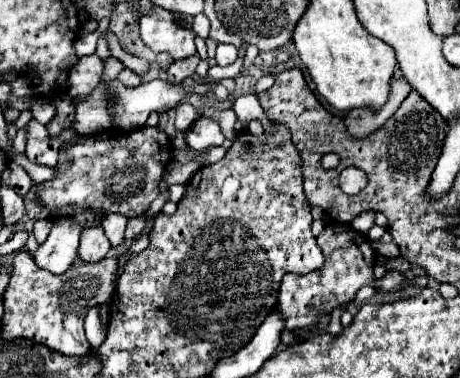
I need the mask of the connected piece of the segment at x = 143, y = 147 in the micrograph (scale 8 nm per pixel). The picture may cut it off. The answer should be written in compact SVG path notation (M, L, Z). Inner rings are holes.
M148 127L148 129L138 129L138 131L130 131L134 135L138 135L134 141L130 139L128 135L128 141L116 141L108 153L104 153L102 157L80 157L80 159L74 159L70 157L70 147L68 147L68 155L60 157L58 161L58 177L52 179L52 181L46 181L42 185L42 191L38 189L38 199L42 205L46 205L52 215L58 215L58 217L64 217L68 213L68 205L78 205L82 209L94 209L96 213L110 213L110 211L116 211L116 213L122 213L126 217L136 217L140 213L144 213L148 209L148 205L158 197L158 183L160 183L160 177L164 173L164 167L166 163L172 159L172 145L170 145L170 139L164 131L156 129L156 127Z

